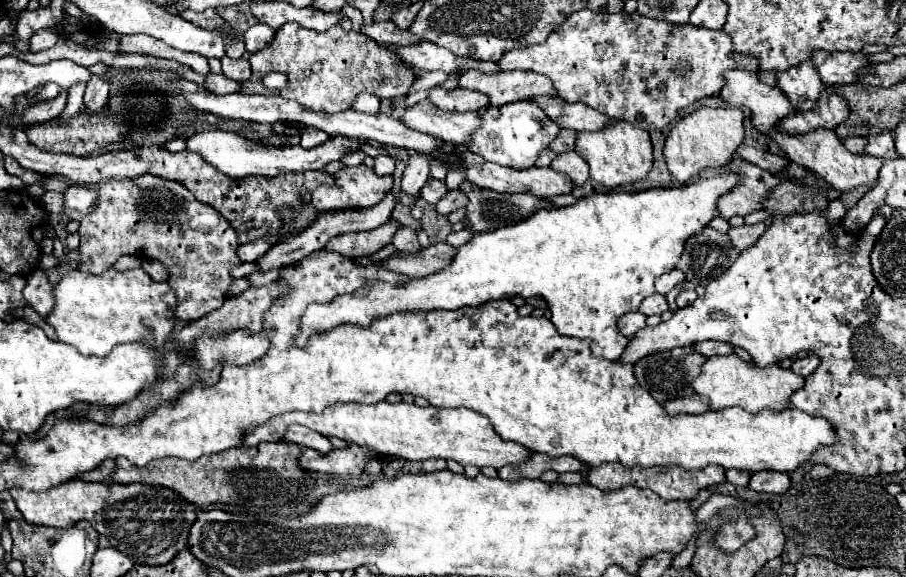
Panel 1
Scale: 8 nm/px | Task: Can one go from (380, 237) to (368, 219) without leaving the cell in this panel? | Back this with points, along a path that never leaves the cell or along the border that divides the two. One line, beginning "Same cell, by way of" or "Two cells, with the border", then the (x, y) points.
Two cells, with the border (326, 248), (327, 244), (334, 237), (339, 237), (346, 233), (372, 231), (372, 229), (381, 227), (391, 219)

